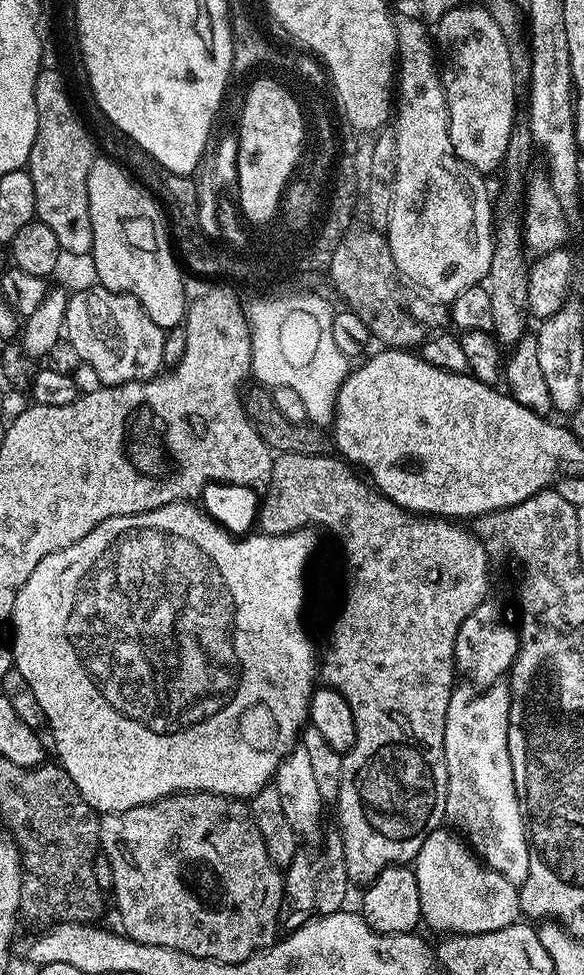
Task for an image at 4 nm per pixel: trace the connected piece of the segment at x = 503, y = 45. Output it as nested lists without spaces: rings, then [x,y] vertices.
[[[460,2],[435,21],[434,40],[442,53],[450,142],[469,168],[481,174],[499,173],[507,157],[511,127],[518,111],[518,73],[512,62],[507,35],[487,7]]]

